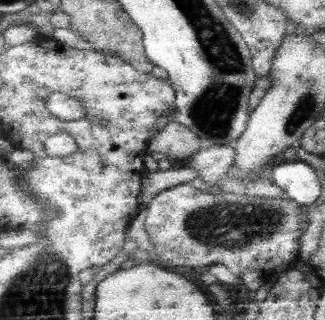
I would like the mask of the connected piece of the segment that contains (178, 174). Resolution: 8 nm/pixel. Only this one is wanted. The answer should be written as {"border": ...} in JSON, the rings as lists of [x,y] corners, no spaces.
{"border":[[[180,167],[178,169],[161,170],[150,172],[144,179],[143,192],[141,192],[140,204],[145,208],[153,199],[165,190],[175,186],[188,184],[190,181],[199,179],[200,172],[193,167]]]}

